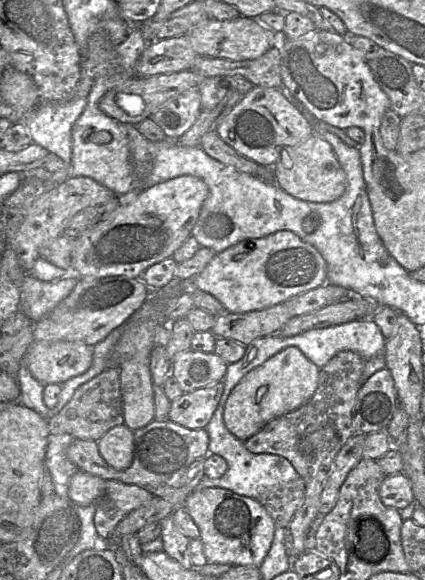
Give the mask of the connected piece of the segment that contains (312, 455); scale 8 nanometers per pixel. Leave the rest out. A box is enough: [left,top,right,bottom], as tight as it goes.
[244,351,366,561]

